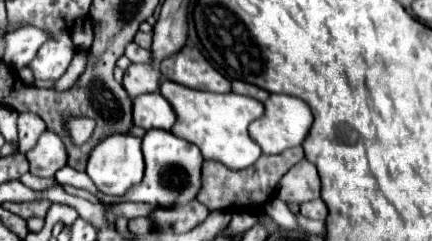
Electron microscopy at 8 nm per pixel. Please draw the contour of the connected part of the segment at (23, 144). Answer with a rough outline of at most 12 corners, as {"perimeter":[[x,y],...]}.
{"perimeter":[[31,112],[19,114],[19,150],[35,146],[45,122]]}

